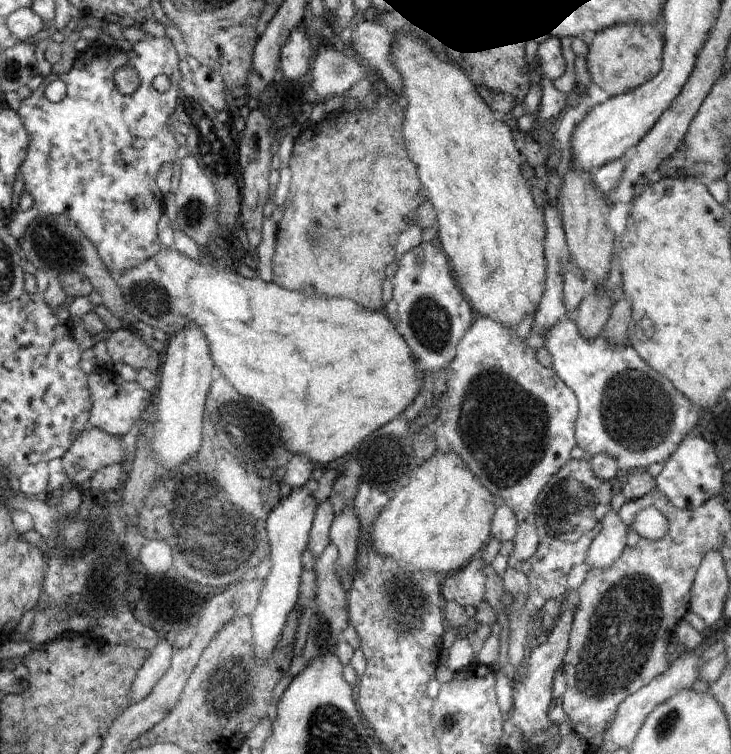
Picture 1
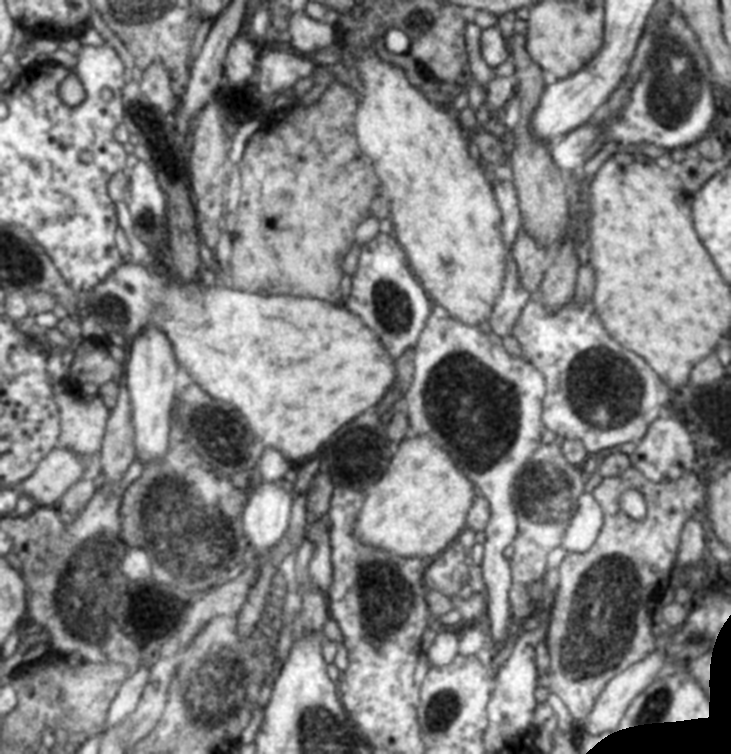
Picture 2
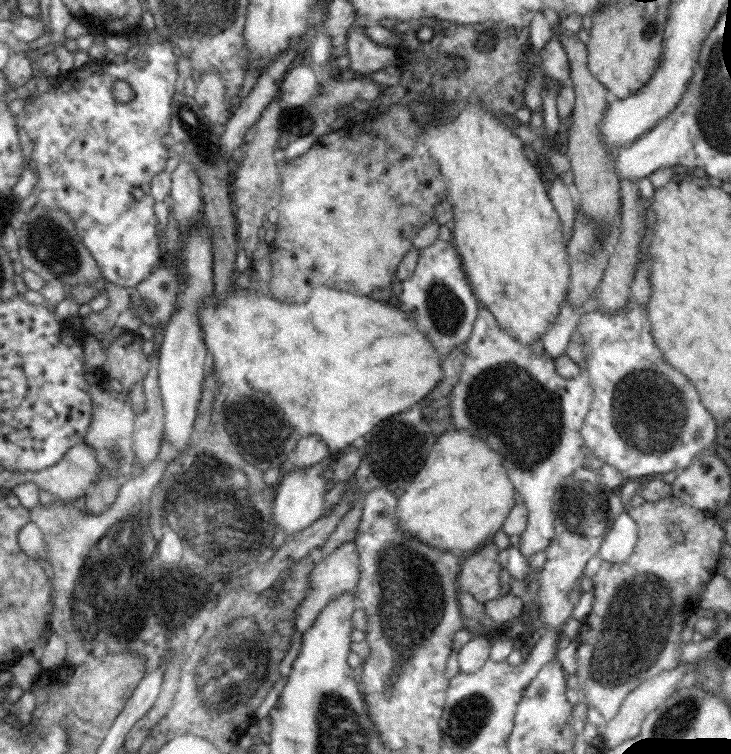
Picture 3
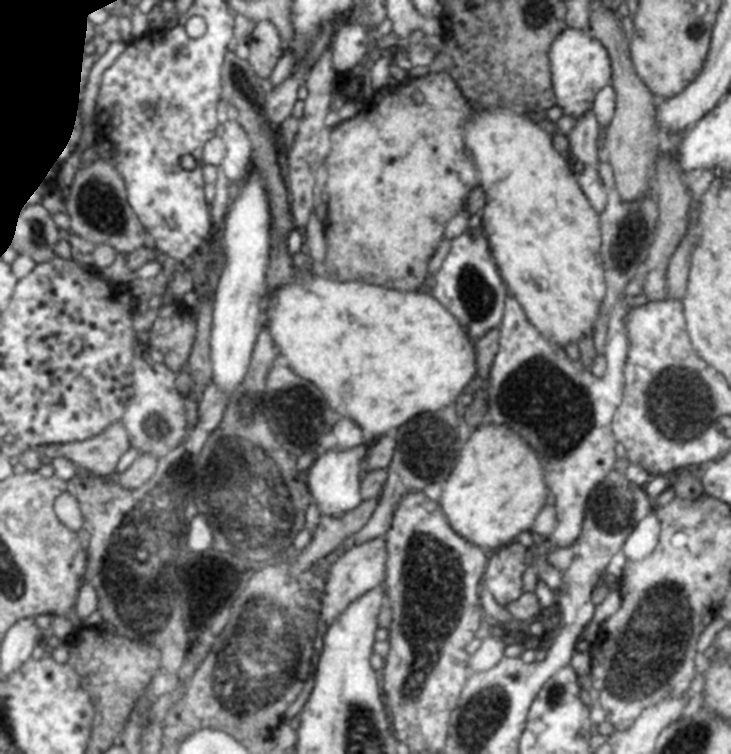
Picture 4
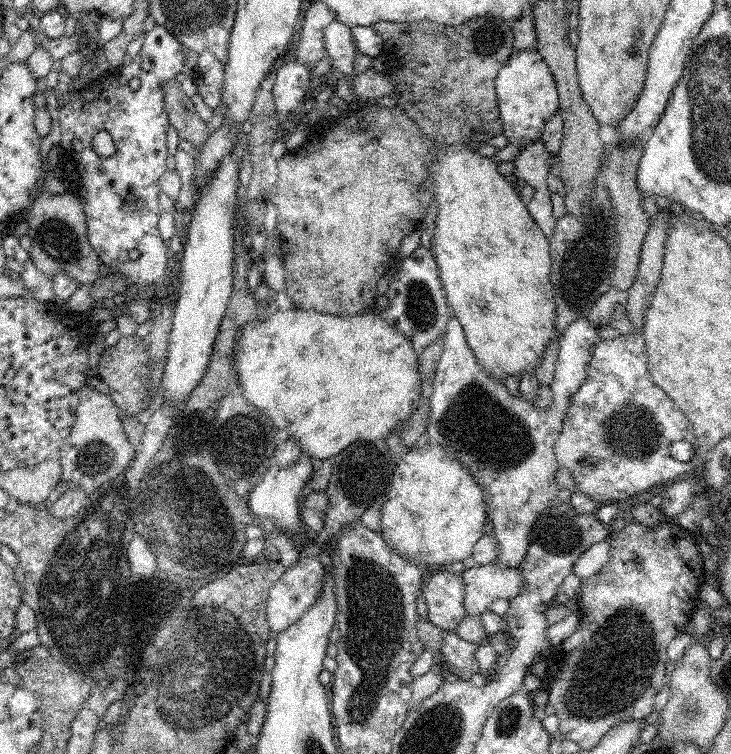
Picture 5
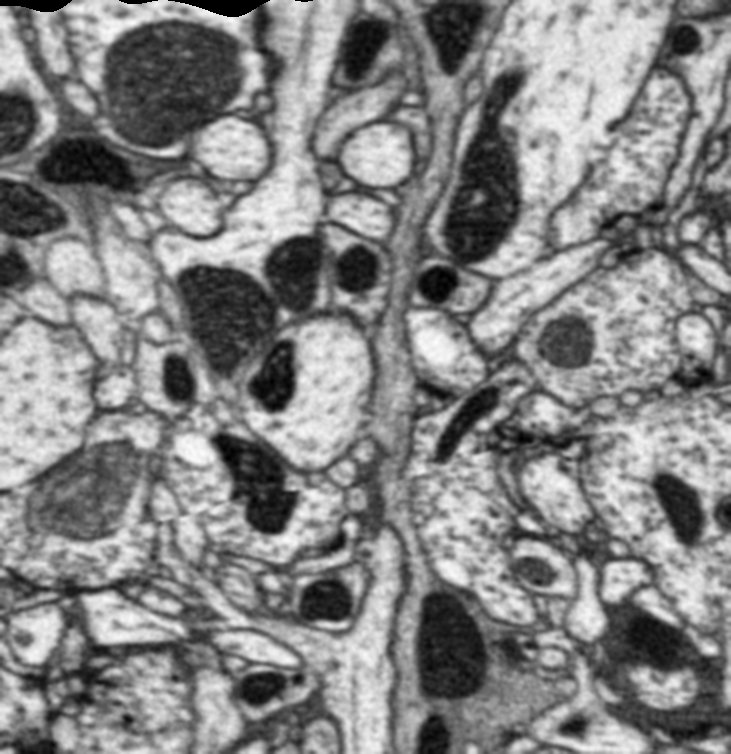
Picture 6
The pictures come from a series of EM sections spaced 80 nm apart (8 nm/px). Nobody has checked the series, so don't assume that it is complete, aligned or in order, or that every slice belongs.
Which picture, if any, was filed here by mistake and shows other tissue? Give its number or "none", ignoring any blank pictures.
6

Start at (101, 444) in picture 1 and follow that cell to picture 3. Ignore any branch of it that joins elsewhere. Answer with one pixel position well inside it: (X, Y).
(80, 468)

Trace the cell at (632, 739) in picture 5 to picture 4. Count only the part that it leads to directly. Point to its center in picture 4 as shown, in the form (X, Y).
(641, 742)

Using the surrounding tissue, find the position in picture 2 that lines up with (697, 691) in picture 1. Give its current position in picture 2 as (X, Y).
(681, 663)

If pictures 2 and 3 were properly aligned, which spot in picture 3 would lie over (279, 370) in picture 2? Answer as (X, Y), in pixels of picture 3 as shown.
(316, 363)

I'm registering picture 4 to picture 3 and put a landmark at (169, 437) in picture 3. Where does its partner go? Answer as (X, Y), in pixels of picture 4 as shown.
(213, 406)

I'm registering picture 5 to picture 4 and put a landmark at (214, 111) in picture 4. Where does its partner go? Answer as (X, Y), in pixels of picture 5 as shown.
(166, 146)

